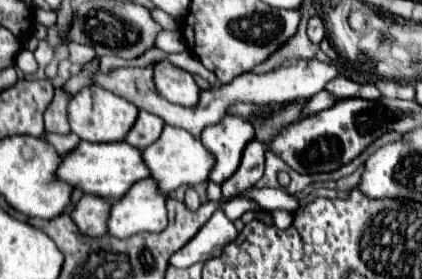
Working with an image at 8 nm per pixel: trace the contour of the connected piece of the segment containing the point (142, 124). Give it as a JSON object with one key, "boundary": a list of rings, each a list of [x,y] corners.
{"boundary":[[[139,111],[139,117],[135,121],[135,125],[131,127],[131,131],[125,135],[125,141],[137,149],[145,149],[151,143],[155,143],[163,131],[165,121],[153,113],[147,111]]]}

